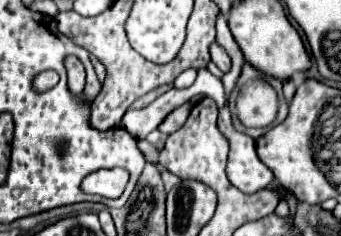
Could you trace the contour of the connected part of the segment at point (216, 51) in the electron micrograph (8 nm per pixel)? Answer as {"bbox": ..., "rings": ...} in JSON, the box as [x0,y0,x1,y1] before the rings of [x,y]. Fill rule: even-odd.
{"bbox":[210,43,230,73],"rings":[[[218,43],[210,45],[210,57],[212,57],[212,61],[218,65],[218,69],[220,69],[222,73],[226,73],[226,71],[228,71],[230,57],[228,57],[228,53],[226,53]]]}

